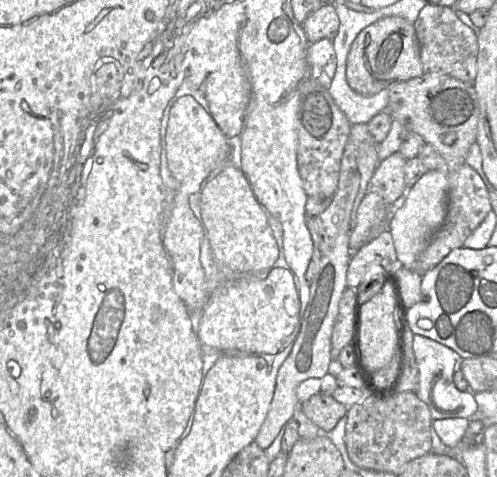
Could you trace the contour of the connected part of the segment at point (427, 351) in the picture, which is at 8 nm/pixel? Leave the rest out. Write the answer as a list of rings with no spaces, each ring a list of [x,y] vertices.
[[[414,335],[414,354],[419,370],[419,385],[416,391],[431,412],[432,420],[447,418],[469,418],[479,410],[474,393],[461,392],[455,385],[453,377],[463,358],[449,347],[430,338]]]

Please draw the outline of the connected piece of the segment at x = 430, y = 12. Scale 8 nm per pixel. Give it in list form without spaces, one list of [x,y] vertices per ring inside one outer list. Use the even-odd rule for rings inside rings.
[[[426,4],[413,23],[424,73],[436,72],[474,84],[477,75],[477,33],[456,15],[454,7]]]

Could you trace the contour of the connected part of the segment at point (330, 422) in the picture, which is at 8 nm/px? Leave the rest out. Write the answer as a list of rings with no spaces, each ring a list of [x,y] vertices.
[[[314,395],[300,403],[300,408],[323,433],[331,432],[348,411],[332,395]]]

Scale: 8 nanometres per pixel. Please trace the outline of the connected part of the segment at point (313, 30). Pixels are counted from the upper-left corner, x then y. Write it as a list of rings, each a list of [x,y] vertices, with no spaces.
[[[322,4],[302,23],[308,43],[322,39],[332,41],[338,33],[339,25],[339,17],[333,4]]]

